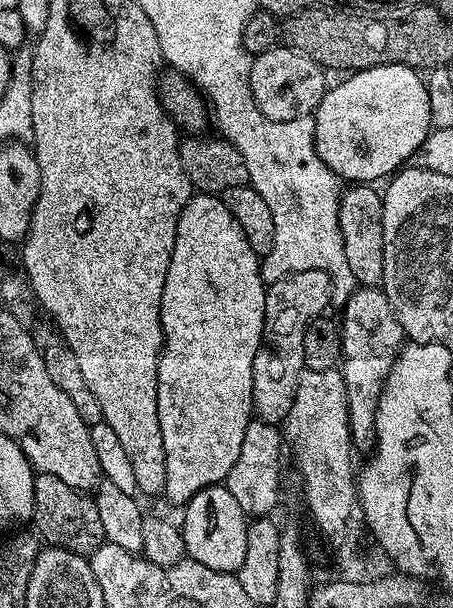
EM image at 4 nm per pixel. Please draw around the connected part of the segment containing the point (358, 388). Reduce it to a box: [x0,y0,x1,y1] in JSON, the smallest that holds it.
[341,287,405,452]

